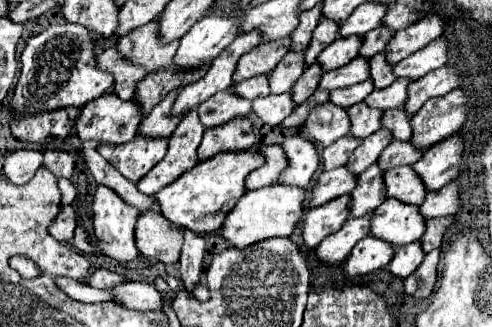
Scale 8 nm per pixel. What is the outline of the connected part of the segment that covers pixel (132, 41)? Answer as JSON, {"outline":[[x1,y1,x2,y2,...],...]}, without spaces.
{"outline":[[161,16,131,30,127,36,119,38,119,44,117,44,117,48,123,56,133,60,135,64,145,66,149,72,171,66,173,56,179,46,179,40,163,42,163,38,159,34,159,20,161,20]]}

